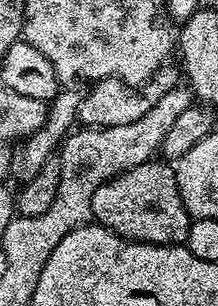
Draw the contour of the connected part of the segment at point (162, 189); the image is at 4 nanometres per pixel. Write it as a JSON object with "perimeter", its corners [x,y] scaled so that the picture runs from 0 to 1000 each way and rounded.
{"perimeter":[[[752,523],[656,529],[468,601],[468,614],[431,627],[422,712],[546,778],[583,778],[596,791],[670,791],[688,804],[849,801],[885,729],[835,667],[803,552]]]}

